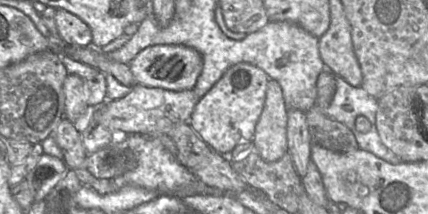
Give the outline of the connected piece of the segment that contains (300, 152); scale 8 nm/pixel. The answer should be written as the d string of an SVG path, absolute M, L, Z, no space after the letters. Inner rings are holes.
M288 110L287 154L290 155L297 175L302 179L311 161L311 137L307 114L300 110Z

